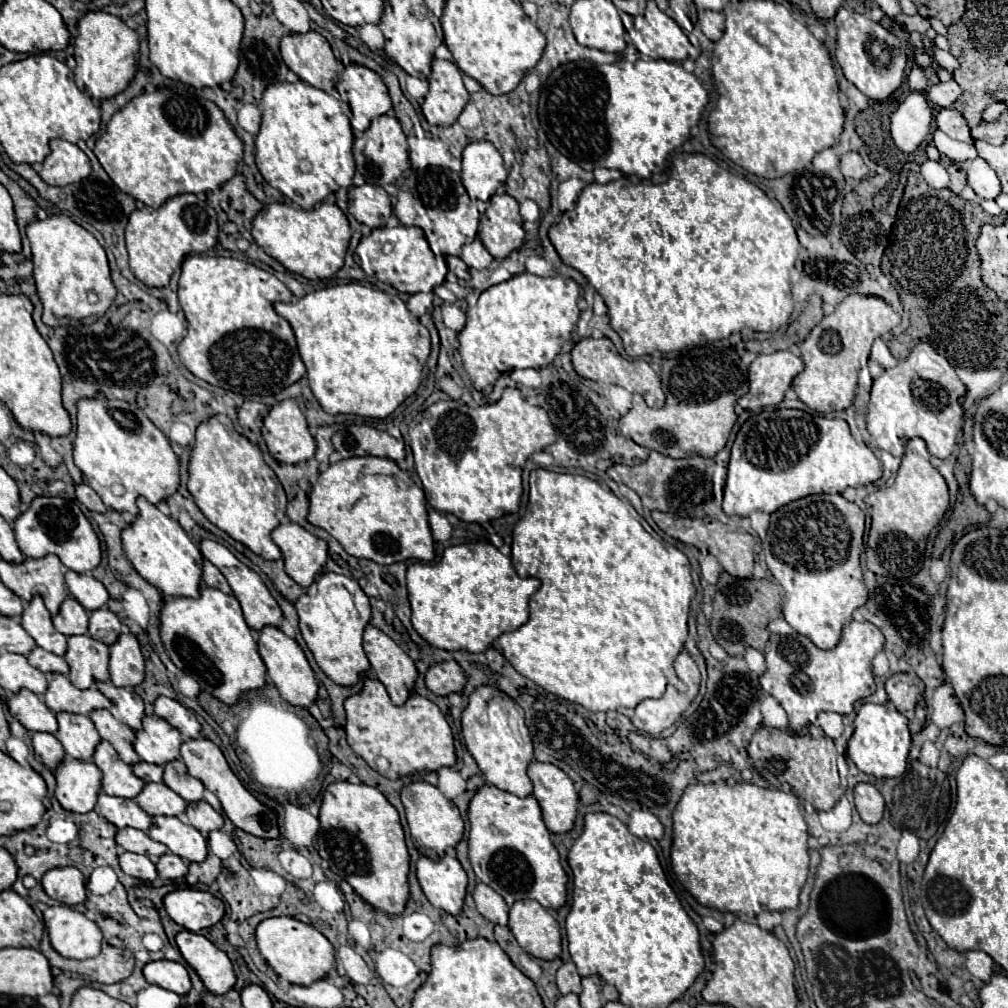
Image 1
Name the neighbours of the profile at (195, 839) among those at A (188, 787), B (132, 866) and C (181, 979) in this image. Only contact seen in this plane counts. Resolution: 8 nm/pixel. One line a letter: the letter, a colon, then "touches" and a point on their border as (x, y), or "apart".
A: apart
B: apart
C: apart

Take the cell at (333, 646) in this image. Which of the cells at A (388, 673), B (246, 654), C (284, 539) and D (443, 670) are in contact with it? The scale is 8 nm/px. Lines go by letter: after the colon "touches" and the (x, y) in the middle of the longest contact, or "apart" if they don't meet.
A: touches (364, 650)
B: apart
C: touches (315, 578)
D: apart

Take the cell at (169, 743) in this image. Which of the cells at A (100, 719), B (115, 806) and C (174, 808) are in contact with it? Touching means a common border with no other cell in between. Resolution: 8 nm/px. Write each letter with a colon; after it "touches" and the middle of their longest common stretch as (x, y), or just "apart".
A: touches (134, 748)
B: apart
C: apart

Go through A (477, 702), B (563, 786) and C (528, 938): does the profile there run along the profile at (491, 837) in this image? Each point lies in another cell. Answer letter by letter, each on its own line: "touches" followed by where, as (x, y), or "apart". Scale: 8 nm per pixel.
A: touches (507, 791)
B: touches (541, 815)
C: touches (536, 901)

